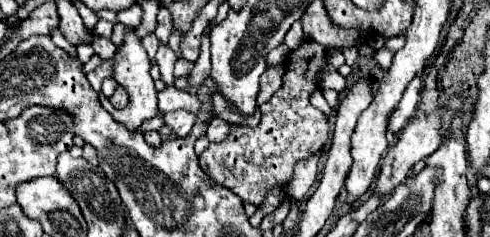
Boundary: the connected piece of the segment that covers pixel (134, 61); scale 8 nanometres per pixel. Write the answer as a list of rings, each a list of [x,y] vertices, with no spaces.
[[[125,33],[125,45],[121,47],[121,53],[115,55],[115,81],[125,87],[127,95],[129,95],[129,103],[125,109],[121,111],[115,111],[111,113],[115,117],[117,123],[125,125],[129,131],[135,131],[139,133],[141,131],[141,125],[149,119],[153,119],[157,115],[157,91],[155,91],[155,85],[153,85],[153,79],[149,75],[149,69],[151,69],[151,63],[149,63],[149,57],[139,41],[139,37],[135,37],[135,33]]]

